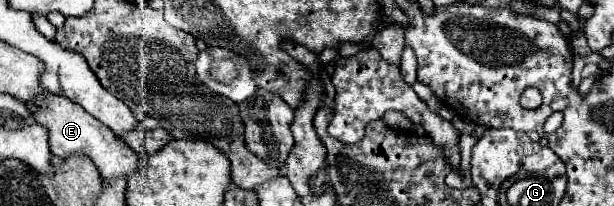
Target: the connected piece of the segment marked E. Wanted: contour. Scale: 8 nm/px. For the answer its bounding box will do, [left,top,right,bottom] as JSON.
[32,95,142,181]

